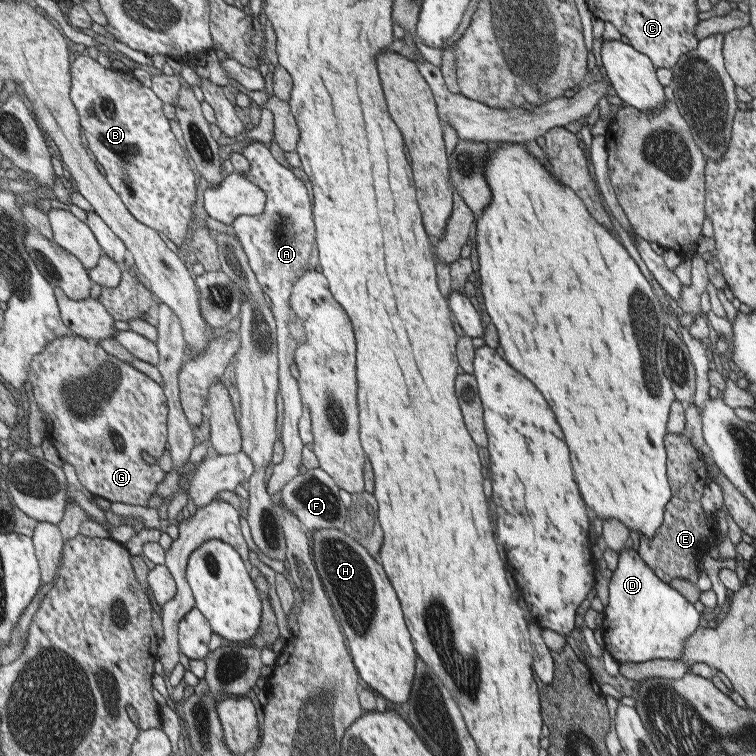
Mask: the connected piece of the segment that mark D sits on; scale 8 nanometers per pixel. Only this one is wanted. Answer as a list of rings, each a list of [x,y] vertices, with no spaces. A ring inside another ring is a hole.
[[[623,548],[608,586],[607,605],[601,621],[604,649],[619,664],[655,659],[675,660],[683,656],[687,636],[696,632],[699,612],[671,586],[663,584],[637,556],[637,551]]]

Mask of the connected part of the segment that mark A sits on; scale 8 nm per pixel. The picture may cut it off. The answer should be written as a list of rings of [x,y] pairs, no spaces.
[[[244,141],[241,154],[247,159],[249,168],[243,173],[249,182],[255,183],[264,191],[266,202],[264,212],[254,219],[240,219],[233,226],[234,234],[240,242],[247,262],[252,270],[261,290],[270,298],[270,311],[276,323],[275,340],[277,353],[277,376],[279,376],[279,394],[283,404],[283,420],[281,420],[281,442],[283,442],[283,459],[270,475],[266,483],[268,495],[280,493],[283,486],[297,476],[301,465],[301,449],[303,443],[297,438],[297,423],[302,413],[303,403],[300,400],[296,380],[289,373],[289,366],[294,362],[296,340],[291,336],[288,322],[296,318],[289,306],[288,298],[292,294],[293,285],[307,270],[309,264],[309,250],[313,248],[313,238],[316,233],[314,221],[311,220],[311,202],[307,196],[307,188],[299,182],[287,168],[277,164],[267,148],[263,148],[259,141]]]

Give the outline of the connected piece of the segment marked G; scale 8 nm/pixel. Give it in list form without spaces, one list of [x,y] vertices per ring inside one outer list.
[[[74,333],[71,336],[62,336],[54,340],[41,354],[37,354],[32,362],[30,370],[29,383],[33,384],[33,392],[37,399],[41,410],[46,414],[46,421],[48,422],[48,438],[51,439],[53,446],[59,451],[59,456],[63,462],[71,465],[76,470],[78,480],[82,483],[91,494],[100,496],[111,503],[127,503],[135,506],[149,506],[151,496],[155,494],[161,483],[165,481],[165,472],[161,466],[157,466],[155,460],[163,456],[168,451],[169,445],[169,431],[168,431],[168,416],[170,408],[168,405],[168,398],[165,394],[164,388],[156,380],[153,380],[148,374],[137,370],[136,367],[130,363],[124,362],[121,359],[109,354],[99,342],[89,340],[83,336]]]

